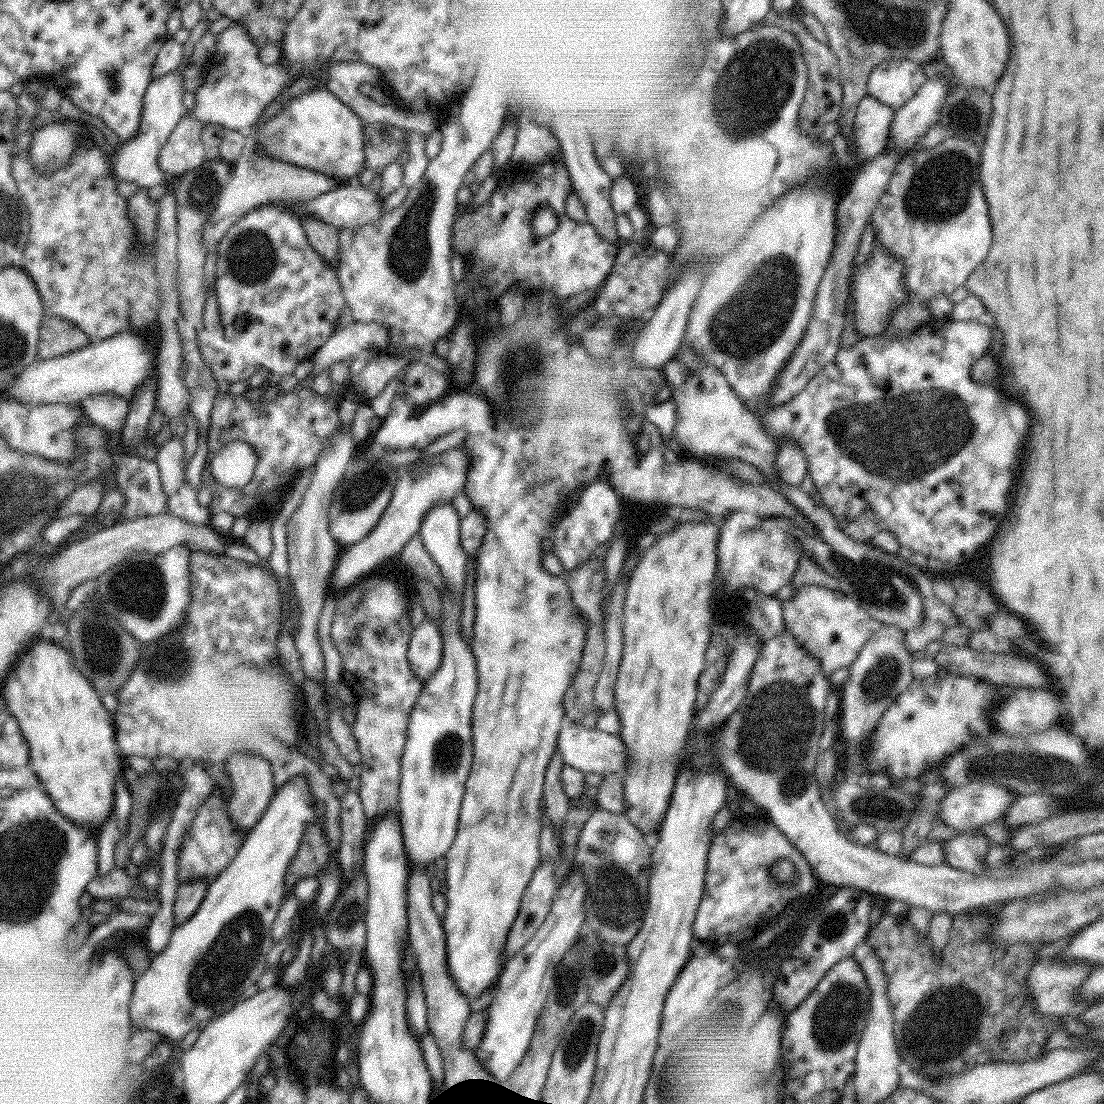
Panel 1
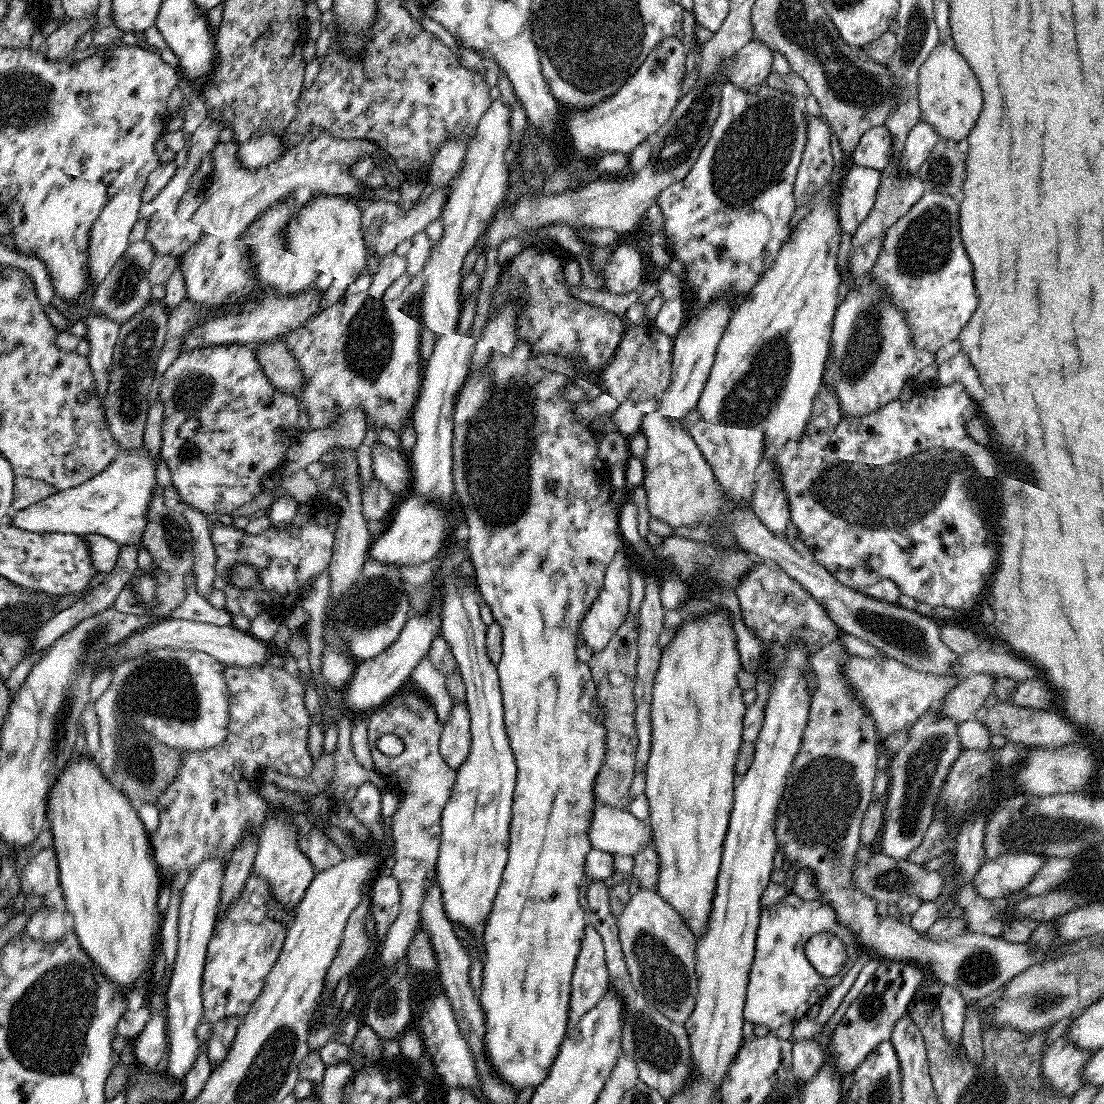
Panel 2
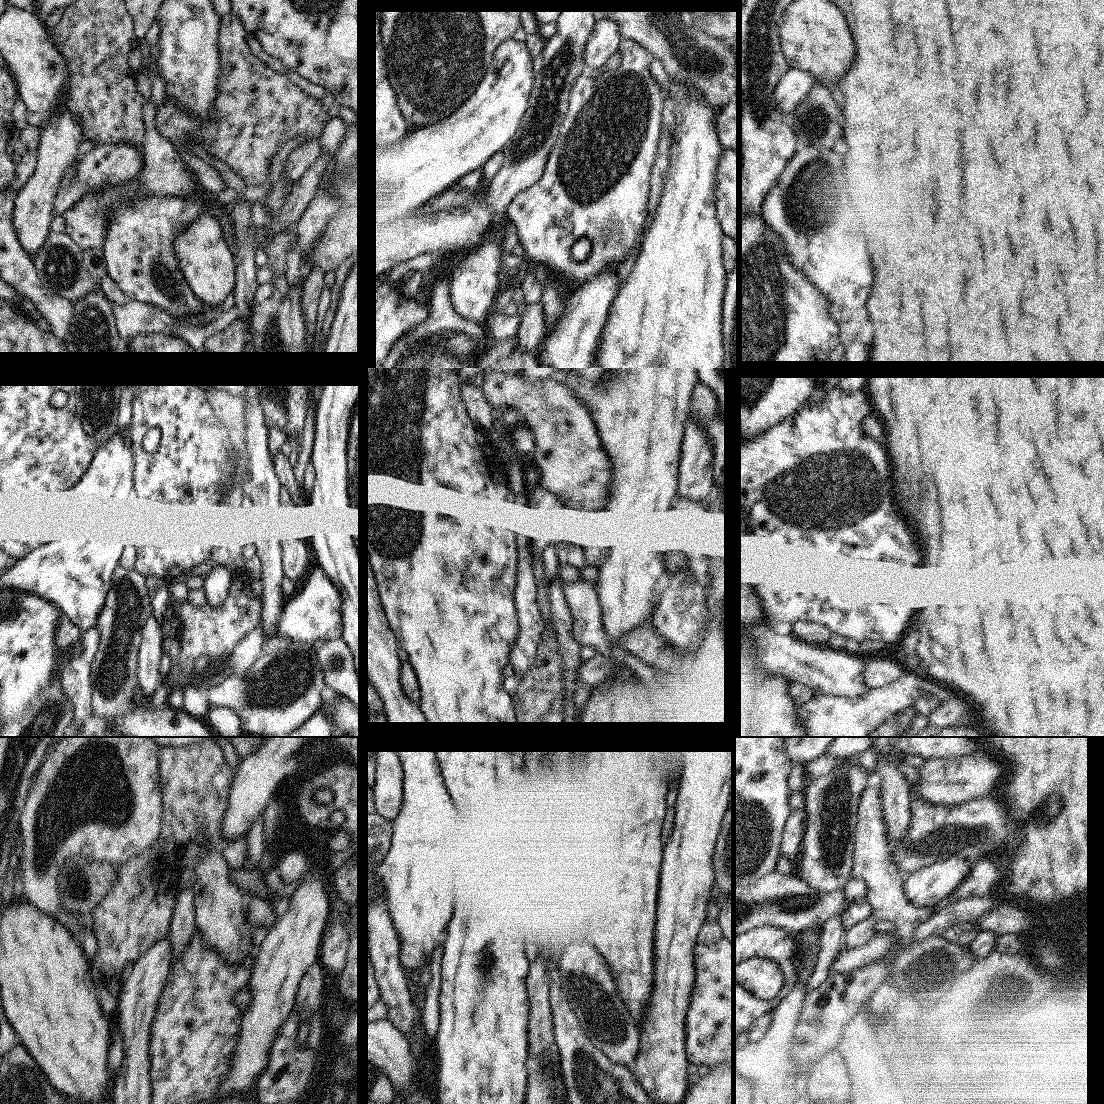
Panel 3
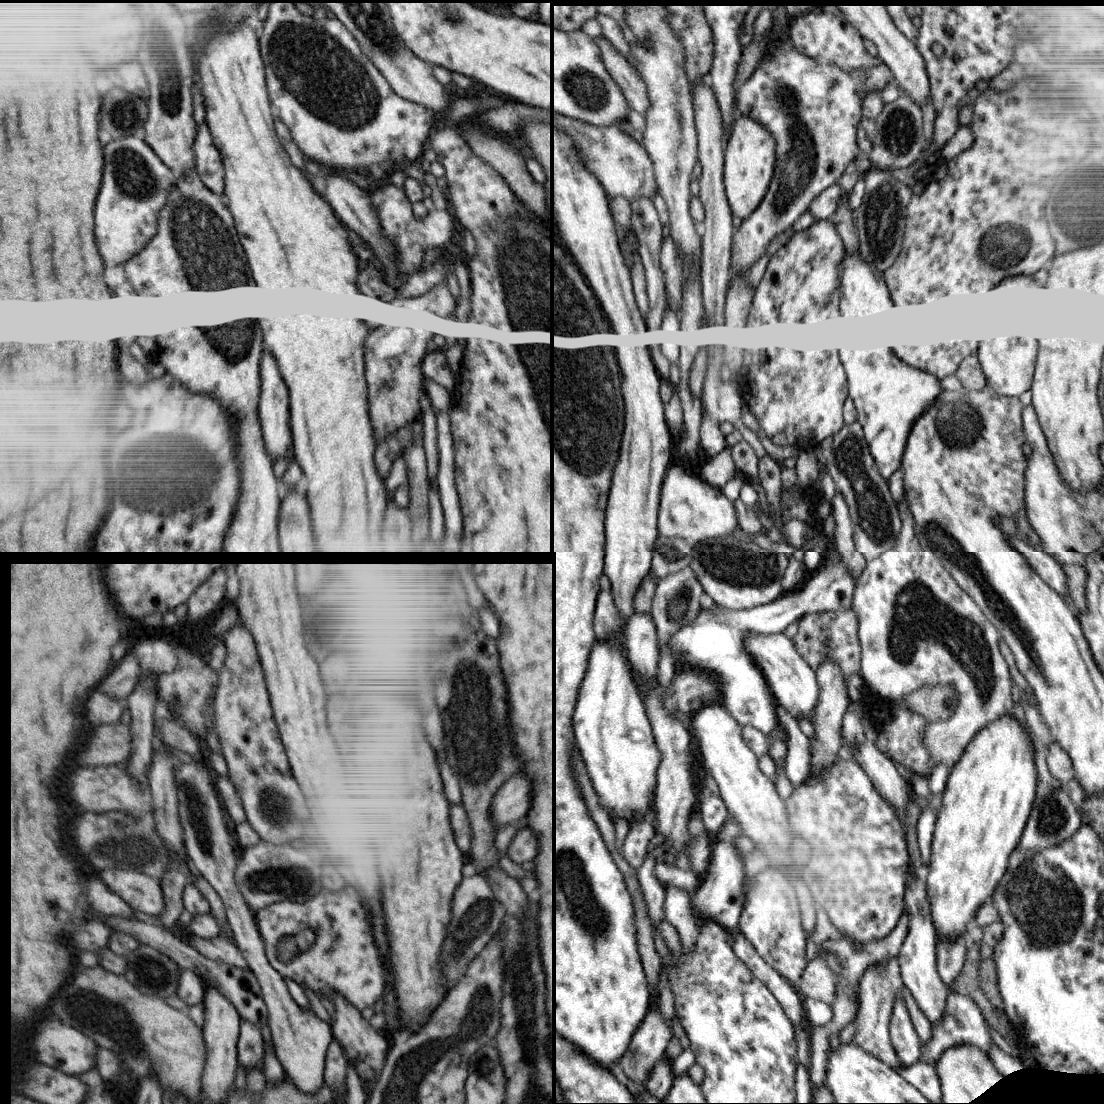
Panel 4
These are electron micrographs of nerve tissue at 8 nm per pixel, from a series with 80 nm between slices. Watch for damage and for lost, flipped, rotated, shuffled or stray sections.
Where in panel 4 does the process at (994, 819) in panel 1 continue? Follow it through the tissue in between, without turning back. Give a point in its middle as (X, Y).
(141, 891)

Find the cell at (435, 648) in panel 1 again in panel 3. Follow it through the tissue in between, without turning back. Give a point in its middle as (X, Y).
(389, 785)

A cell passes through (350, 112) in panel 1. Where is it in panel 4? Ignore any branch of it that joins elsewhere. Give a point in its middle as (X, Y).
(748, 160)

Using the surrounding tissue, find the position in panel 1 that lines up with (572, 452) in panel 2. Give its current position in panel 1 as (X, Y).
(600, 372)

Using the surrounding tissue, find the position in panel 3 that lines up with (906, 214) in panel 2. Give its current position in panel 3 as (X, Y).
(781, 175)

